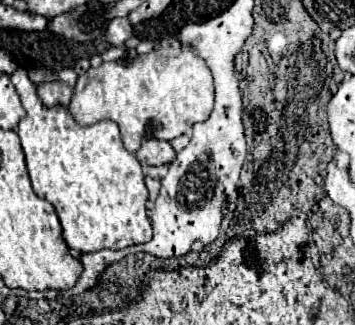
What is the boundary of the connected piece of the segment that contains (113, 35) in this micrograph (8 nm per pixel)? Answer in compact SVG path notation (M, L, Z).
M115 18L109 22L109 32L105 32L105 38L113 44L113 46L123 46L123 42L127 38L133 36L133 28L131 22L127 18Z

